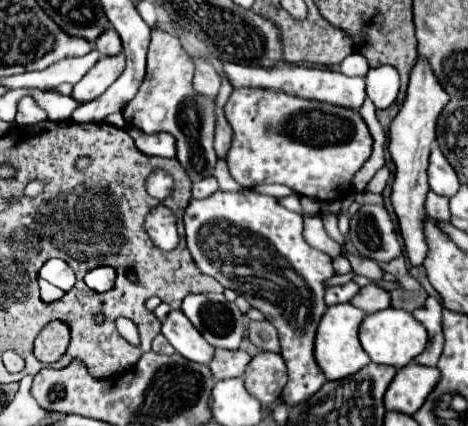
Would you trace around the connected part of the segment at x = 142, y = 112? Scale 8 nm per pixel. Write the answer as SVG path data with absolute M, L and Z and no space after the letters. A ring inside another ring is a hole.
M151 30L151 44L147 54L147 74L135 98L123 108L125 122L137 126L143 132L169 132L177 138L177 160L187 170L193 182L203 180L215 170L215 150L213 150L213 134L215 134L215 102L197 94L193 90L193 74L195 64L189 54L183 50L179 38L163 32Z

